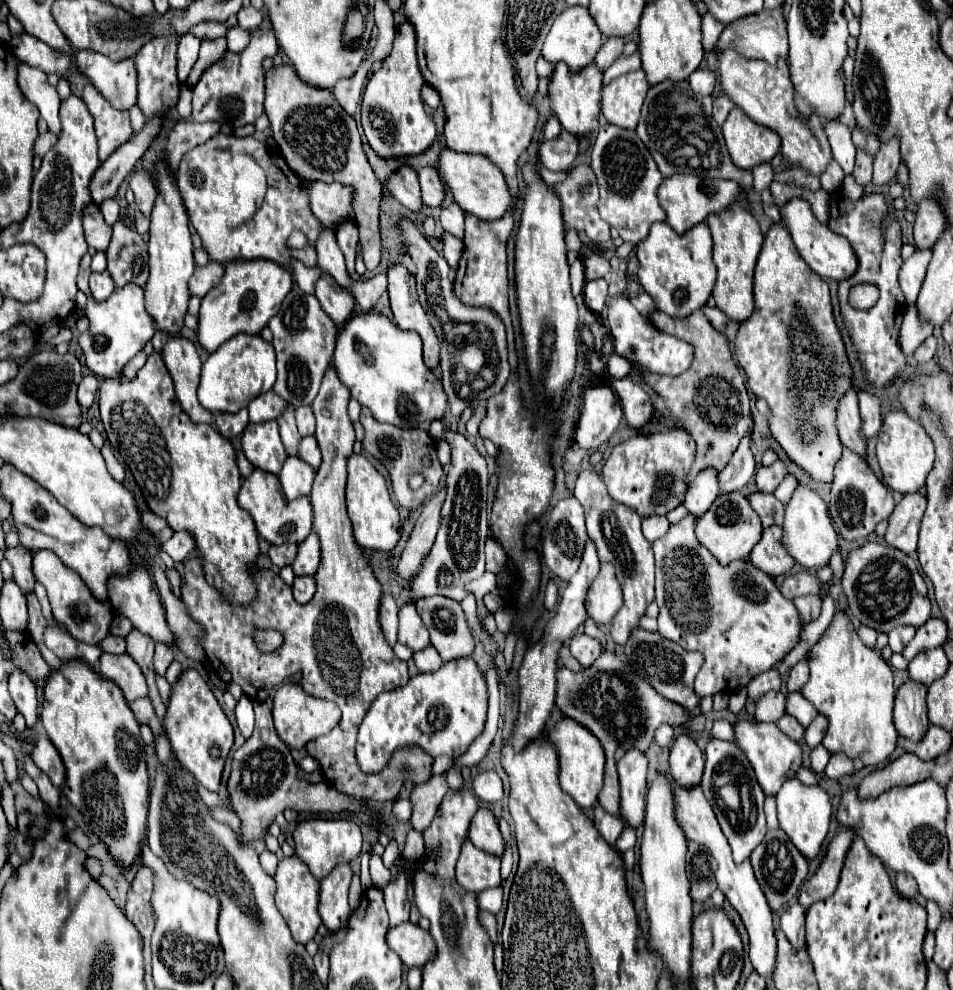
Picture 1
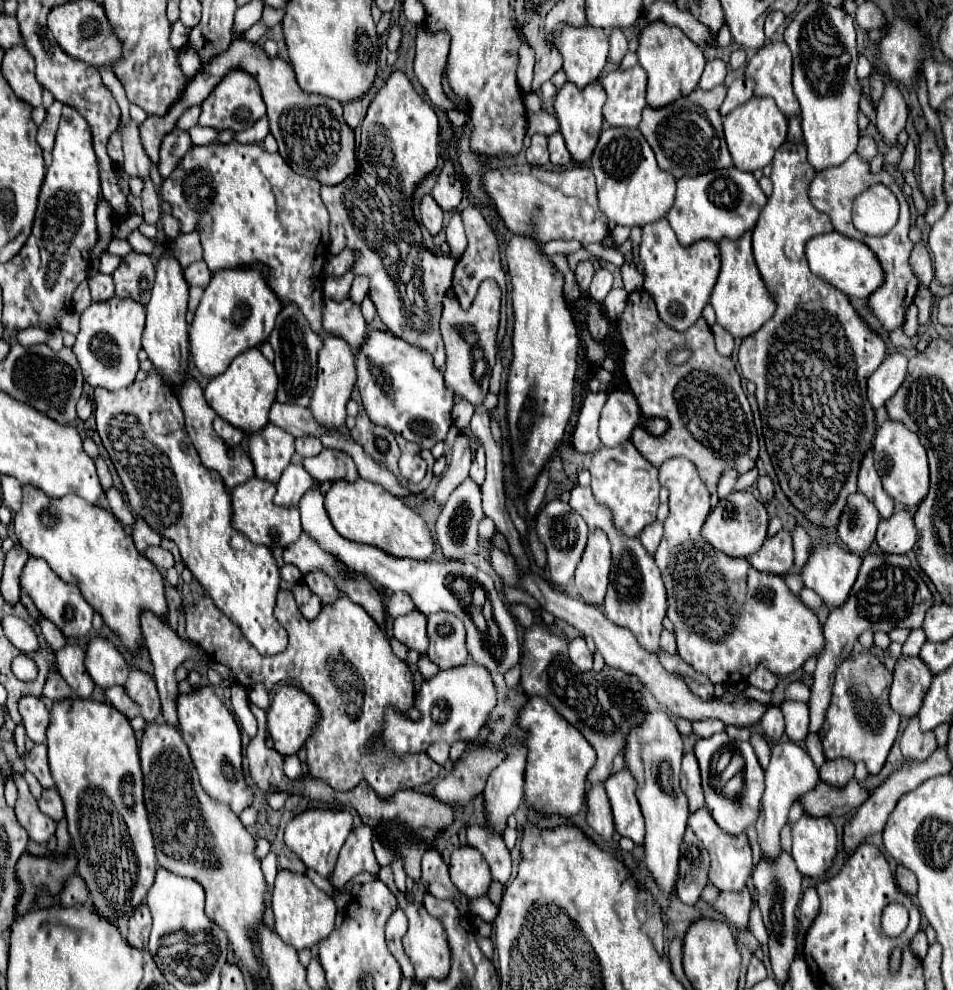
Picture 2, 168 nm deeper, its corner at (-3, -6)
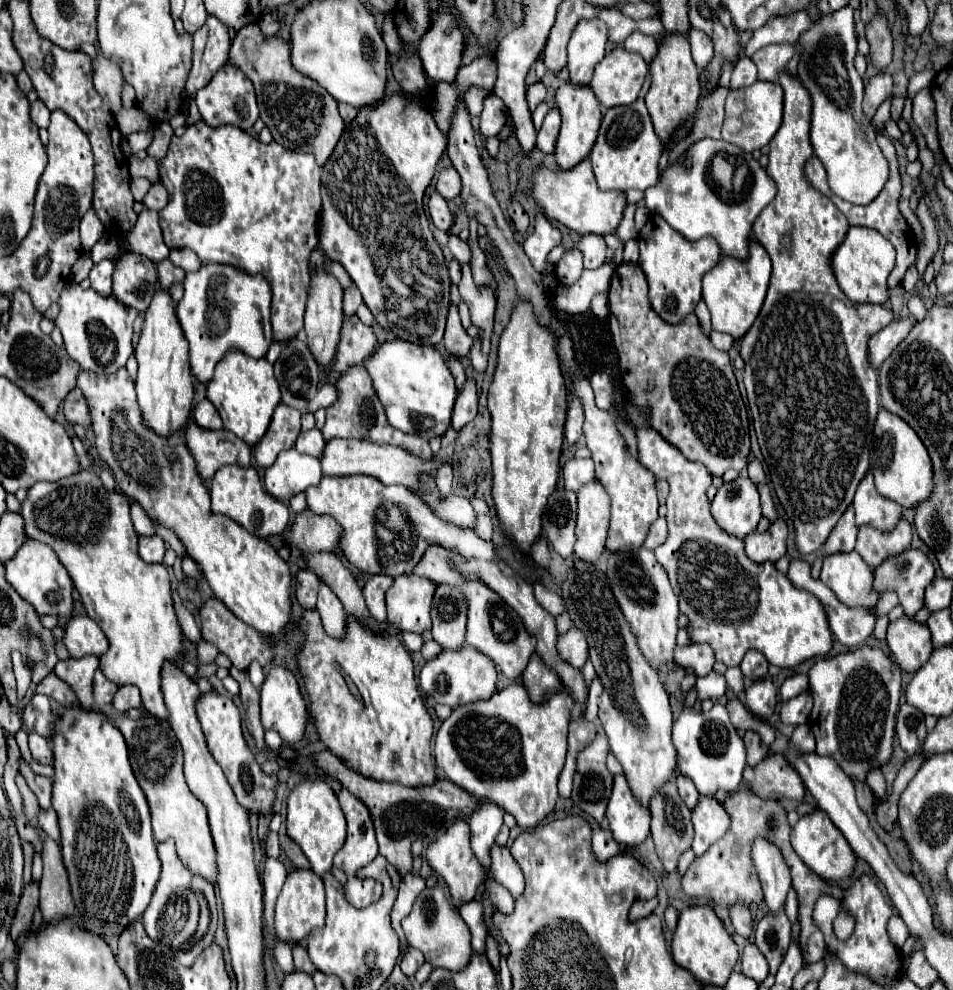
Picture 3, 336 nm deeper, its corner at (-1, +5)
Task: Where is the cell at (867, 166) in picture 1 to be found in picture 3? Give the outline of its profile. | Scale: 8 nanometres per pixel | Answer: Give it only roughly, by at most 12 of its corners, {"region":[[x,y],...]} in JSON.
{"region":[[875,73],[865,85],[863,111],[875,115],[877,107],[891,93],[893,77]]}

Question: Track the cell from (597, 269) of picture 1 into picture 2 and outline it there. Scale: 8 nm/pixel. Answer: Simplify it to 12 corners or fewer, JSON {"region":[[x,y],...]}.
{"region":[[581,262],[575,270],[577,284],[587,290],[595,266],[593,262]]}

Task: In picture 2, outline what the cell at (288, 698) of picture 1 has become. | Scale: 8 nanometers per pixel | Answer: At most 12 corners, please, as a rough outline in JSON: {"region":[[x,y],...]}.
{"region":[[281,686],[267,730],[283,756],[297,754],[321,712],[297,686]]}

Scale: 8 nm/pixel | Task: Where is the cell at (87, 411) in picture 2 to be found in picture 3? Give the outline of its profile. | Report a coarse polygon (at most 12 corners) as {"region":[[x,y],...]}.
{"region":[[71,389],[63,401],[65,419],[91,425],[89,407],[81,389]]}

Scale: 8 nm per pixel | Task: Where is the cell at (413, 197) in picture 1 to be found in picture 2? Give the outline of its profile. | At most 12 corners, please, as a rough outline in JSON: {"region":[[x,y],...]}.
{"region":[[433,196],[419,200],[421,222],[431,234],[443,228],[443,210]]}

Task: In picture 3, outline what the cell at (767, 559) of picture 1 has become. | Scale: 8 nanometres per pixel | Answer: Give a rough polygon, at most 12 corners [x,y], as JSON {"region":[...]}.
{"region":[[787,525],[745,537],[751,561],[775,563],[787,551]]}

